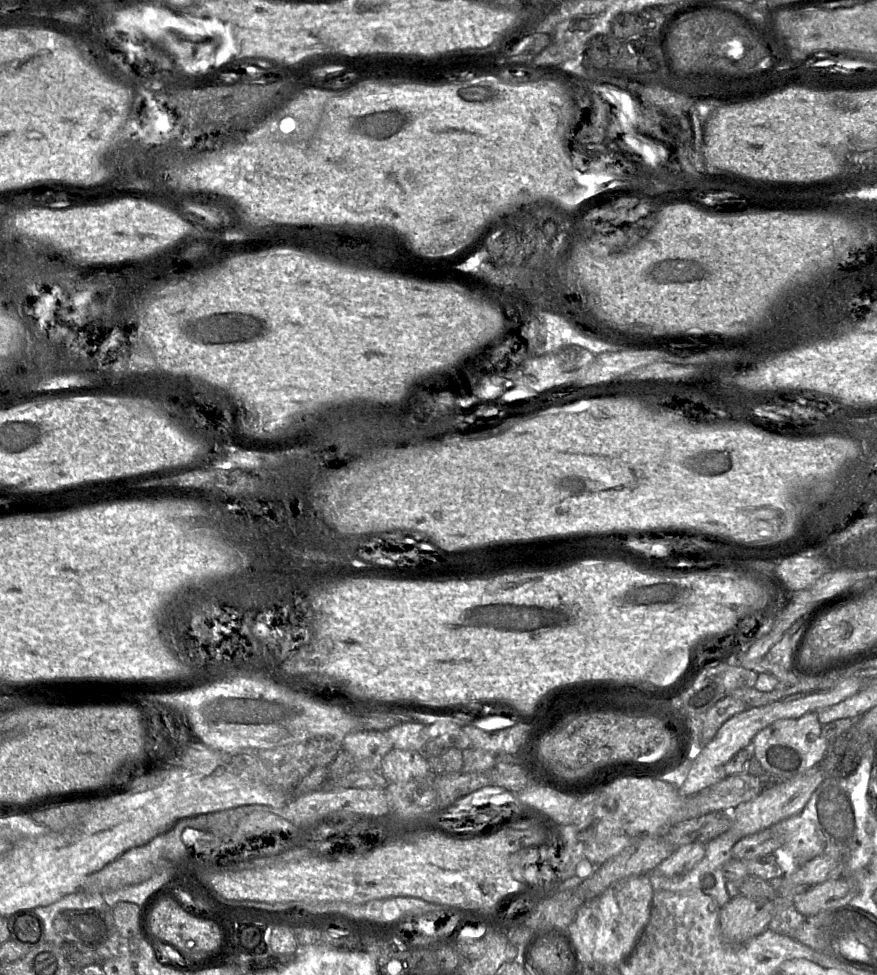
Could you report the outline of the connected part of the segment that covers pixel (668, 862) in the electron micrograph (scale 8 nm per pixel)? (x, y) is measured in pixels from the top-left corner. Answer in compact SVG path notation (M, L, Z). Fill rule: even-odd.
M694 842L676 848L671 856L657 866L657 872L666 876L684 875L700 862L706 853L706 844Z

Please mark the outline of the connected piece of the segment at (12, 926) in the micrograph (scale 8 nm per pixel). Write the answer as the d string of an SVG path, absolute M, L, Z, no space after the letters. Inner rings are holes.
M21 910L7 917L9 937L25 947L35 947L45 942L42 919L33 910Z

